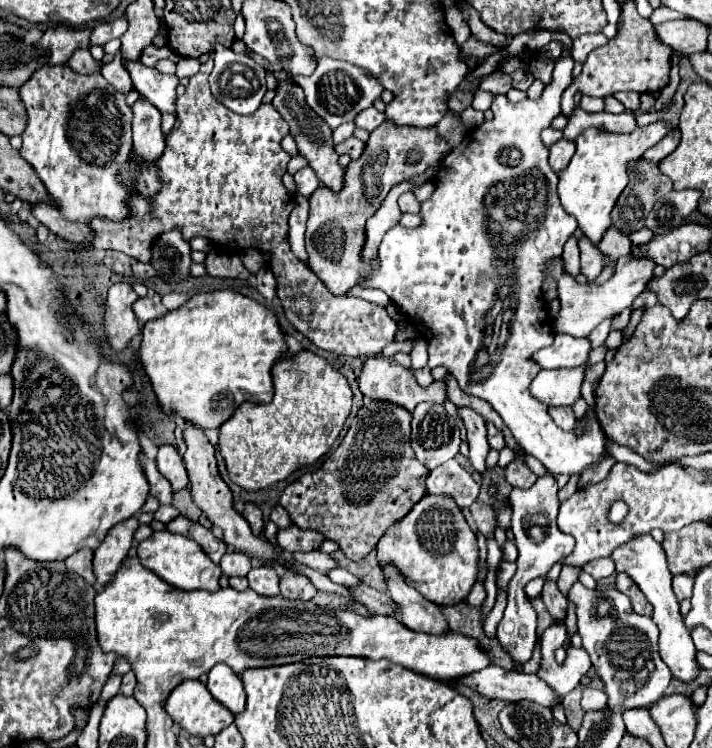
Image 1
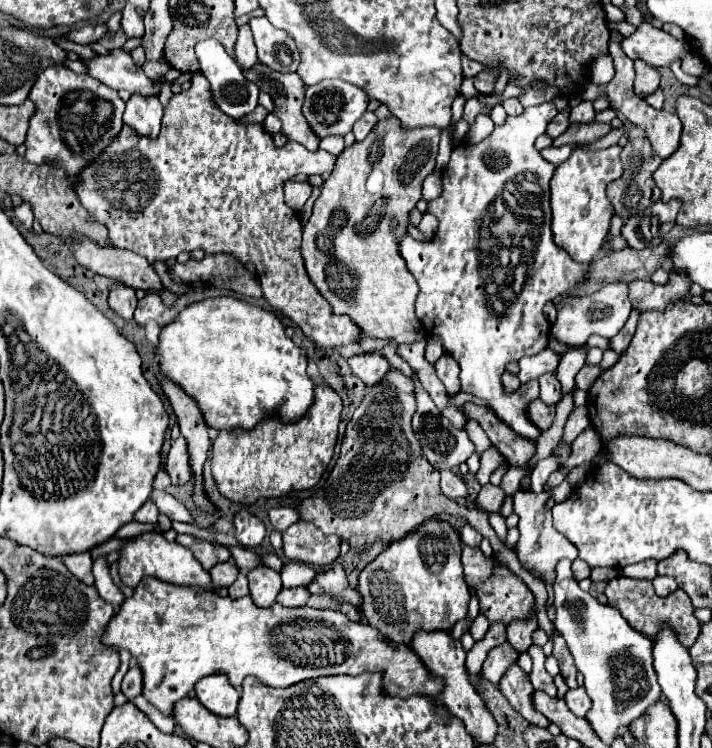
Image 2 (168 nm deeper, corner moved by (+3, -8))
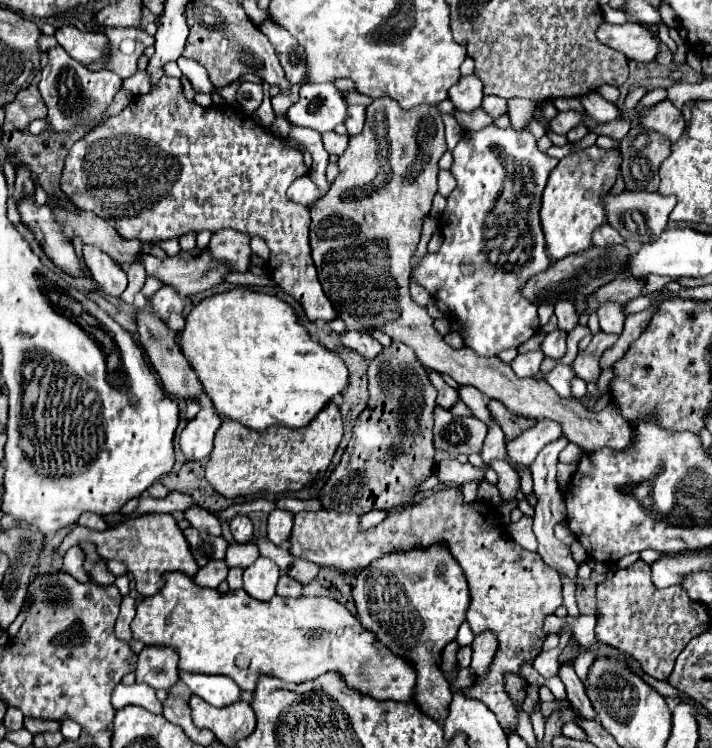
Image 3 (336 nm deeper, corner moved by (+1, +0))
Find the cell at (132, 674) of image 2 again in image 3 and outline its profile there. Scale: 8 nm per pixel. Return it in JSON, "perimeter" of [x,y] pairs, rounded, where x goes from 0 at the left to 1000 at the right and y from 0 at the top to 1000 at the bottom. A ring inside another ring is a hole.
{"perimeter":[[[202,864],[194,874],[191,912],[202,912],[213,920],[242,920],[250,909],[250,877],[242,866]]]}

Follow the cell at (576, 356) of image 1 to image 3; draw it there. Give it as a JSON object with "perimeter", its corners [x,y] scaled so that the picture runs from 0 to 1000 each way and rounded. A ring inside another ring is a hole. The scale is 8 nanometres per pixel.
{"perimeter":[[[753,468],[753,471],[739,471],[739,473],[728,473],[716,489],[722,495],[725,503],[739,505],[739,503],[750,503],[758,495],[758,487],[764,481],[764,471]]]}

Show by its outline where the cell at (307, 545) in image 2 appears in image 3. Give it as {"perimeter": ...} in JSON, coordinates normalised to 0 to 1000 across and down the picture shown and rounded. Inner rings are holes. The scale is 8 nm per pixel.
{"perimeter":[[[624,652],[587,674],[570,676],[565,684],[545,687],[539,698],[514,711],[503,711],[506,693],[500,687],[458,682],[419,684],[413,690],[407,738],[447,757],[469,757],[483,765],[497,765],[551,735],[579,735],[587,727],[601,730],[610,725],[626,725],[660,781],[663,802],[654,829],[663,845],[674,848],[677,842],[691,842],[702,858],[683,906],[652,922],[660,933],[677,936],[713,979],[716,973],[725,973],[725,952],[708,925],[705,904],[711,898],[728,901],[730,888],[736,882],[747,885],[761,869],[767,853],[761,834],[770,821],[778,821],[778,816],[789,810],[789,775],[781,762],[764,754],[756,738],[733,733],[711,709],[694,703],[694,690],[697,676],[685,671],[652,674],[649,658],[640,652]]]}

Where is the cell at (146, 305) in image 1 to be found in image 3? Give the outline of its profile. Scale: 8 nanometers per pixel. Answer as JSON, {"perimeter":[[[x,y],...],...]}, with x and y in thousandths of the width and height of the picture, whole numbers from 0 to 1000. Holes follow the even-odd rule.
{"perimeter":[[[228,382],[216,396],[211,396],[211,406],[213,406],[213,414],[216,414],[230,430],[236,430],[236,425],[239,425],[242,417],[247,417],[247,420],[256,417],[256,412],[258,412],[258,398],[256,398],[244,385]]]}

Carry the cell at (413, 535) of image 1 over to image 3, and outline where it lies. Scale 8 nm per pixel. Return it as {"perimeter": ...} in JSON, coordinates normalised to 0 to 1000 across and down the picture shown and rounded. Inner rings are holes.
{"perimeter":[[[607,727],[579,738],[548,738],[525,749],[500,770],[494,799],[508,837],[522,842],[545,869],[581,885],[587,901],[581,939],[604,960],[621,963],[635,930],[612,885],[618,885],[624,864],[640,853],[660,807],[657,778],[629,730]]]}

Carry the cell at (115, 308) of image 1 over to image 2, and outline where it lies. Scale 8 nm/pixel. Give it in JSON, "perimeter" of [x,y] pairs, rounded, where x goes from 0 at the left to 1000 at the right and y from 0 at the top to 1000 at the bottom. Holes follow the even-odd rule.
{"perimeter":[[[163,377],[163,382],[154,382],[154,388],[152,388],[152,406],[174,428],[185,428],[194,398],[188,393],[188,385],[183,385],[171,377]]]}

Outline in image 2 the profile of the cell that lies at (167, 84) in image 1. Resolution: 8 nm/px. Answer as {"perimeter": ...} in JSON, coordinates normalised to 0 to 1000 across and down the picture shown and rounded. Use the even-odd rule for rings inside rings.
{"perimeter":[[[169,64],[154,67],[152,72],[135,72],[132,78],[115,78],[124,99],[135,107],[140,107],[143,112],[160,118],[160,120],[180,120],[183,126],[197,123],[197,126],[211,126],[211,123],[222,123],[236,111],[256,114],[261,108],[267,108],[270,98],[256,98],[250,107],[235,110],[230,107],[228,112],[213,112],[213,107],[199,96],[199,91],[194,91],[185,83],[185,75]]]}

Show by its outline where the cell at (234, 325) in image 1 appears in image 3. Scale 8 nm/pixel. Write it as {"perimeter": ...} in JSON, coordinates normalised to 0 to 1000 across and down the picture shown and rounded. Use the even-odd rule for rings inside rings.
{"perimeter":[[[329,385],[281,401],[267,414],[258,439],[250,444],[250,457],[306,556],[331,561],[365,578],[379,570],[430,570],[489,513],[489,495],[483,484],[435,452],[430,439],[419,430],[410,409],[390,396],[346,385]]]}

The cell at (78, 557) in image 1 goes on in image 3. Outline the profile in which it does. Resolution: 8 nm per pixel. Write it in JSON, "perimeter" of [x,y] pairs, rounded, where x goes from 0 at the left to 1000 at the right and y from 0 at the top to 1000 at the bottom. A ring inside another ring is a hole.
{"perimeter":[[[101,730],[93,741],[90,741],[90,762],[96,767],[101,767],[107,775],[112,778],[129,778],[126,767],[118,762],[118,738],[112,730]]]}

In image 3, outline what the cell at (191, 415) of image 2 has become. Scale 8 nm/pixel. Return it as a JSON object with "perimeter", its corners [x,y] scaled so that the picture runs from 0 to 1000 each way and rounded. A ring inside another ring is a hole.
{"perimeter":[[[211,406],[205,414],[194,414],[191,420],[191,433],[194,433],[194,457],[202,463],[205,468],[205,476],[211,481],[211,487],[216,489],[216,495],[222,497],[225,503],[225,511],[230,516],[230,521],[244,529],[244,532],[258,532],[258,535],[275,535],[281,537],[281,529],[284,529],[284,513],[275,503],[275,497],[267,492],[264,481],[256,476],[253,471],[253,463],[247,457],[247,444],[239,444],[233,439],[233,433],[213,417]]]}

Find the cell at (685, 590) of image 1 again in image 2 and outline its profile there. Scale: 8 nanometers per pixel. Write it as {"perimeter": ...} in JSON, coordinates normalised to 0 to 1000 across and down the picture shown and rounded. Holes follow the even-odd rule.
{"perimeter":[[[921,770],[916,775],[916,781],[919,781],[919,789],[924,797],[938,797],[941,791],[947,791],[952,786],[949,778],[944,773],[935,773],[935,770]]]}

